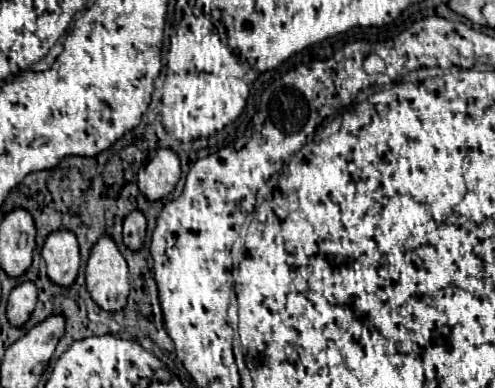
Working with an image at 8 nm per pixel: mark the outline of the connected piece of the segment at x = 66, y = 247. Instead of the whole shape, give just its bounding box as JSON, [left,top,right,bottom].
[42,231,80,287]

